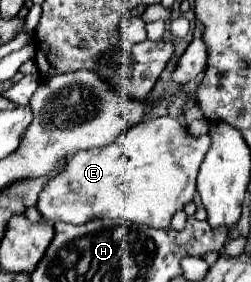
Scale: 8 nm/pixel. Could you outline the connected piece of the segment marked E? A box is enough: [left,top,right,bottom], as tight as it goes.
[38,117,210,227]

